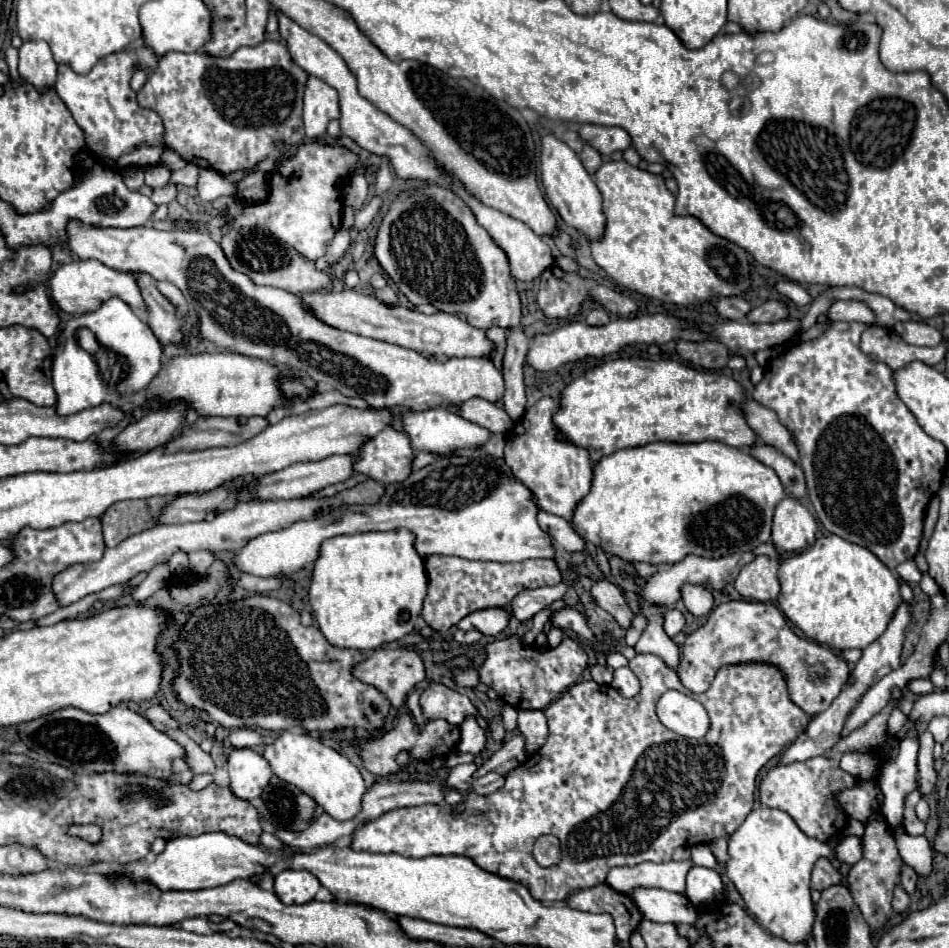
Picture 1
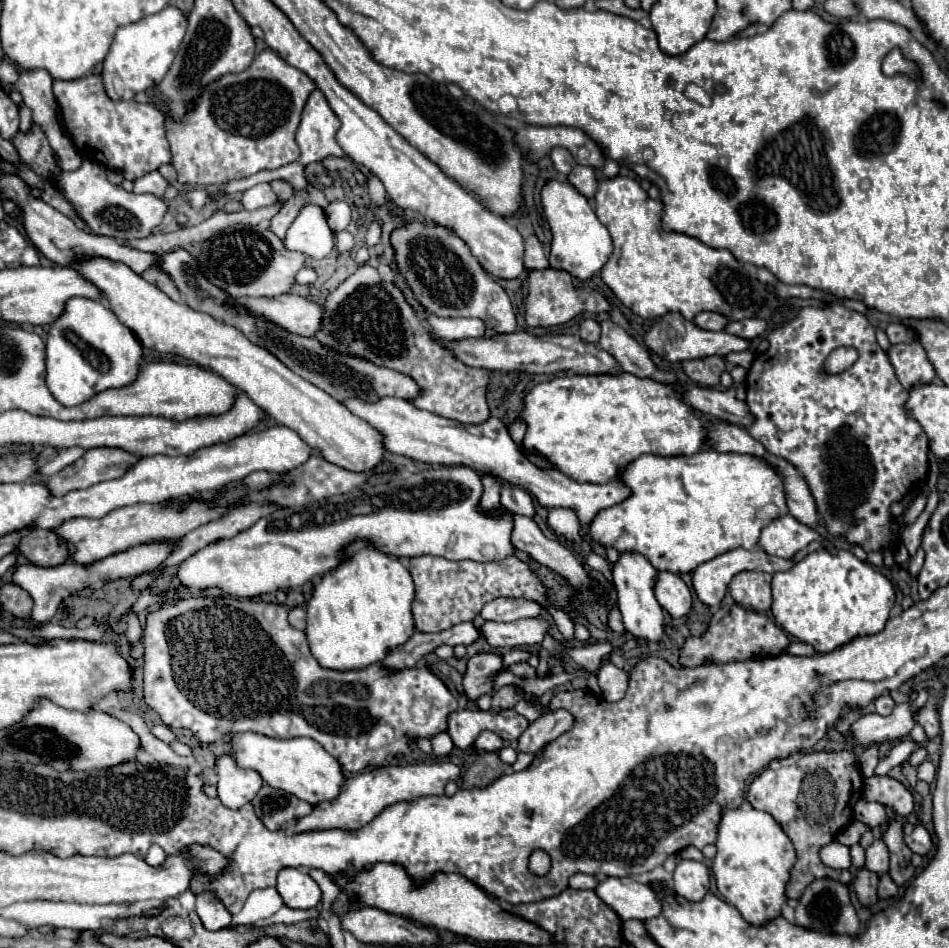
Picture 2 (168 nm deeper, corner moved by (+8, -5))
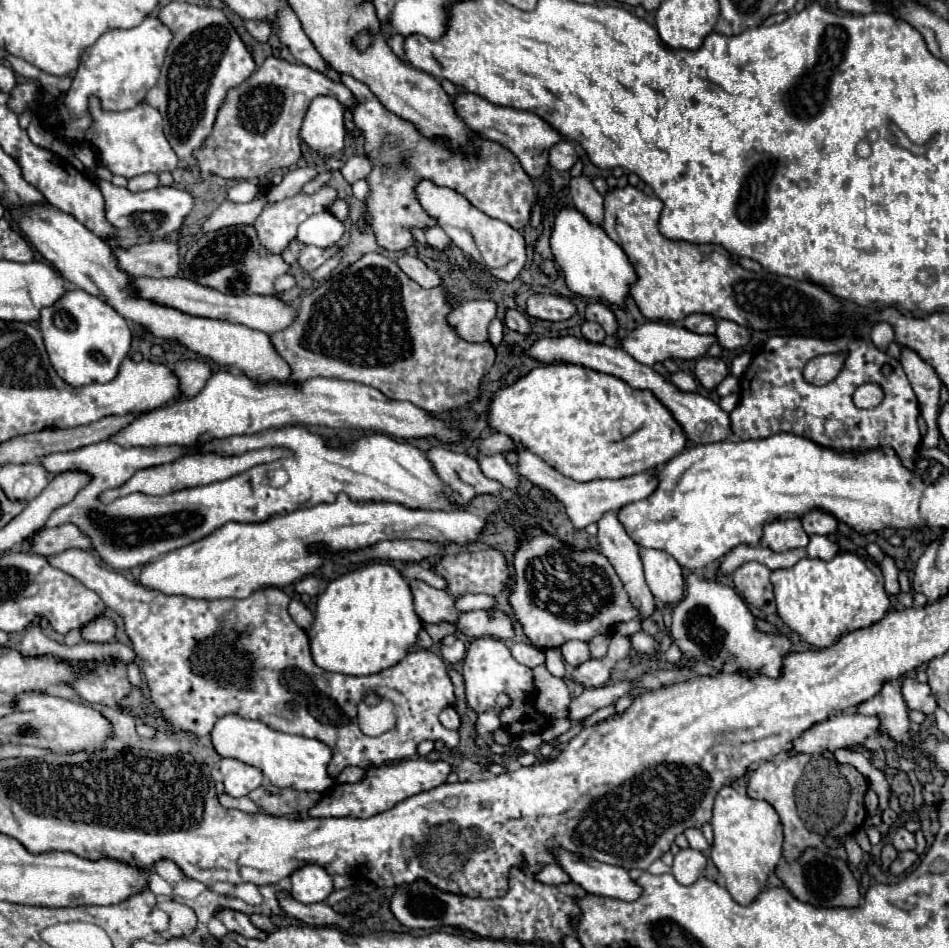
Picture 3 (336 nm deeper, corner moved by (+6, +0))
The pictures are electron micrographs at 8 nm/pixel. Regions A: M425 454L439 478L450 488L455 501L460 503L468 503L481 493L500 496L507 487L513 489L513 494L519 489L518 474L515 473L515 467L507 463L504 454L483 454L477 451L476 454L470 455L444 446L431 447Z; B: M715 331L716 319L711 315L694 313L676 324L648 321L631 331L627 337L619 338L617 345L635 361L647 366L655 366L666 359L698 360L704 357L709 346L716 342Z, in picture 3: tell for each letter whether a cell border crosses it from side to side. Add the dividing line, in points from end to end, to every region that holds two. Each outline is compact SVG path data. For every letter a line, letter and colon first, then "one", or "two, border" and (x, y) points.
A: two, border (473, 455), (479, 468), (487, 476), (494, 478), (504, 489)
B: two, border (678, 323), (699, 334), (713, 334)

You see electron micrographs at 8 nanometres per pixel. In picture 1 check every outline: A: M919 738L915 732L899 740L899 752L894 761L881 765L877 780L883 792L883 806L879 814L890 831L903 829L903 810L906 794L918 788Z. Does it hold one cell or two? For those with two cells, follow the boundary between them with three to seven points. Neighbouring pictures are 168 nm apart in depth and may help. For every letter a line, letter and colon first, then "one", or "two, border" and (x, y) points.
A: one

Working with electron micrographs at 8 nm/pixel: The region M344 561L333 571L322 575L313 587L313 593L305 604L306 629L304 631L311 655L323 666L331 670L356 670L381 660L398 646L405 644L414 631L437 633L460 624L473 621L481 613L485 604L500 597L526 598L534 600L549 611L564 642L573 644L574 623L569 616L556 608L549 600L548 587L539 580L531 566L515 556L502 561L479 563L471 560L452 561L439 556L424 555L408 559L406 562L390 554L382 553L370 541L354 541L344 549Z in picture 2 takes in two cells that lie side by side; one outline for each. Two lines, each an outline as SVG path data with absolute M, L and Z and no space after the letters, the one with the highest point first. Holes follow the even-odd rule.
M354 541L344 549L344 561L322 575L305 604L304 631L311 655L331 670L356 670L381 660L413 635L413 577L407 562L382 553L370 541Z
M424 555L406 562L415 586L412 615L416 631L437 633L461 622L473 621L481 613L483 606L496 598L526 598L538 602L549 611L565 643L574 642L573 620L561 608L553 606L549 600L548 587L539 580L539 576L531 570L527 562L515 556L508 556L497 562L479 563Z

